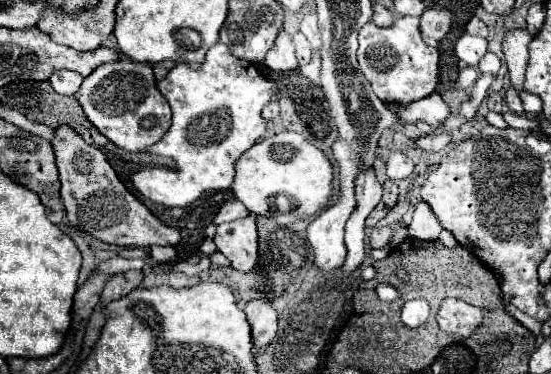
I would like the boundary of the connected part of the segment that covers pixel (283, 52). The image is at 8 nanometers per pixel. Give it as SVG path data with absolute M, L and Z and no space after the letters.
M280 31L274 47L268 51L266 65L272 71L290 71L298 67L298 61L294 55L294 43L286 31Z

